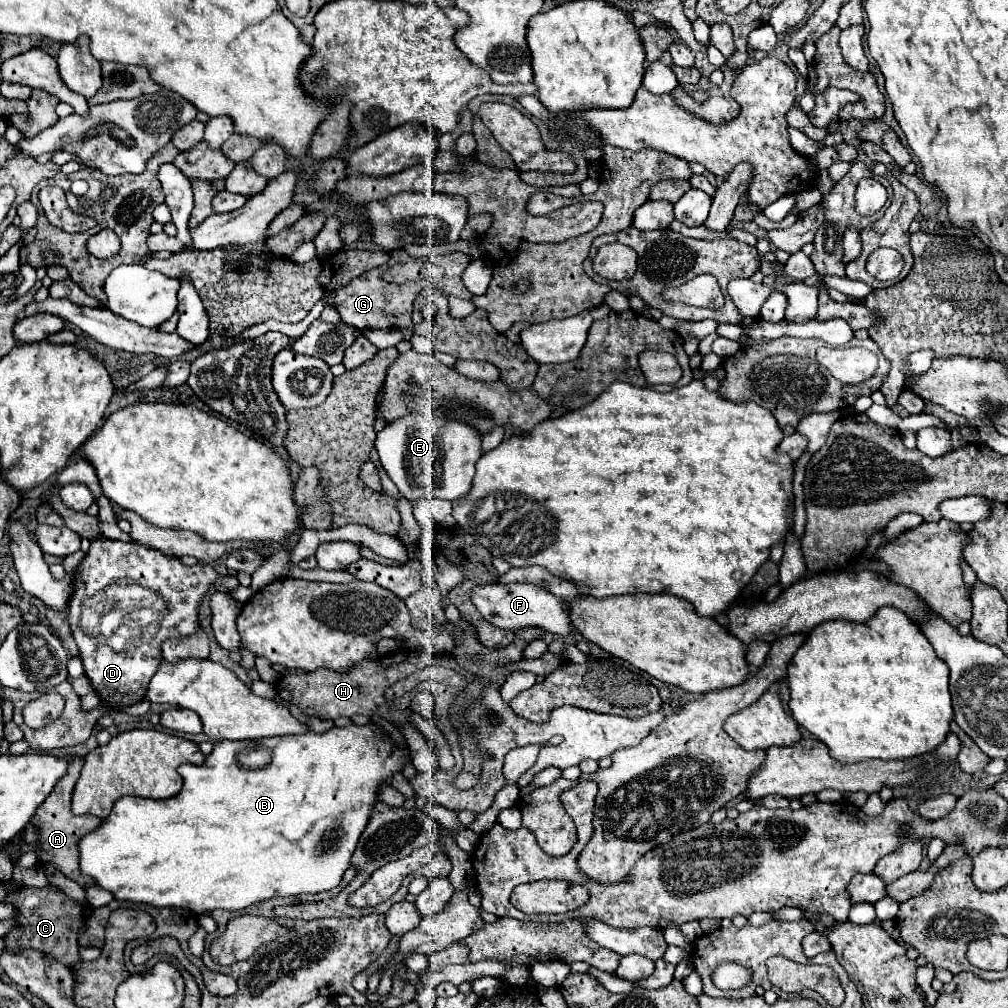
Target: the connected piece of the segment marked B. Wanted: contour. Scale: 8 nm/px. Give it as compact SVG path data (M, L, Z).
M368 723L368 725L346 725L346 727L332 727L324 733L302 733L302 735L282 735L282 737L264 737L264 739L246 739L246 741L222 741L216 743L212 753L206 757L204 765L190 765L185 763L178 768L183 778L182 791L170 799L154 801L154 799L140 799L140 797L122 797L104 825L98 831L82 837L80 841L80 869L82 873L96 879L96 885L110 891L116 899L128 899L136 903L148 903L154 907L182 907L194 913L206 913L214 909L228 909L240 911L252 903L270 897L286 897L286 895L302 895L302 893L320 893L334 889L344 871L350 865L350 857L356 849L356 843L372 815L372 809L378 801L378 793L384 785L390 785L392 775L402 771L402 767L410 763L410 753L402 745L396 745L390 735L382 731L382 727Z

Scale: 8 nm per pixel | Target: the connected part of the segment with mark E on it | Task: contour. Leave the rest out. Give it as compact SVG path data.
M419 413L400 418L394 425L386 425L376 437L376 449L384 471L410 501L426 495L440 499L458 499L466 495L472 487L474 465L482 457L480 437L468 425L444 421L436 415L426 418Z

